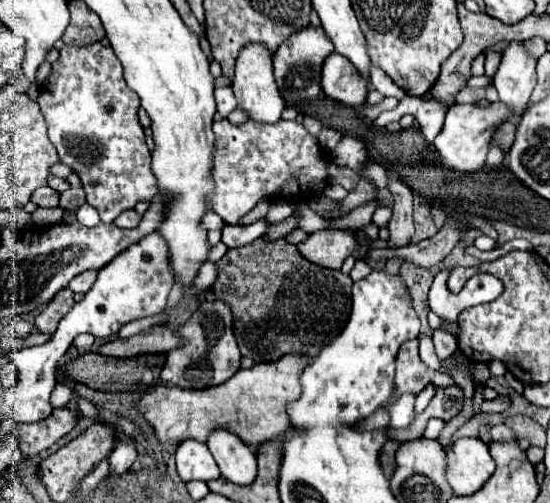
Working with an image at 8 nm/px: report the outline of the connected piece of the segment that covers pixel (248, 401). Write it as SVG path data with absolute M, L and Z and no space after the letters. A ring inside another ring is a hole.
M284 355L276 363L258 363L250 369L240 369L228 383L208 389L180 389L158 385L154 391L144 393L136 401L136 409L154 429L158 443L180 445L186 439L206 443L212 431L226 429L238 435L246 445L260 445L284 433L290 423L286 415L286 403L300 397L298 373L310 359L300 355Z

